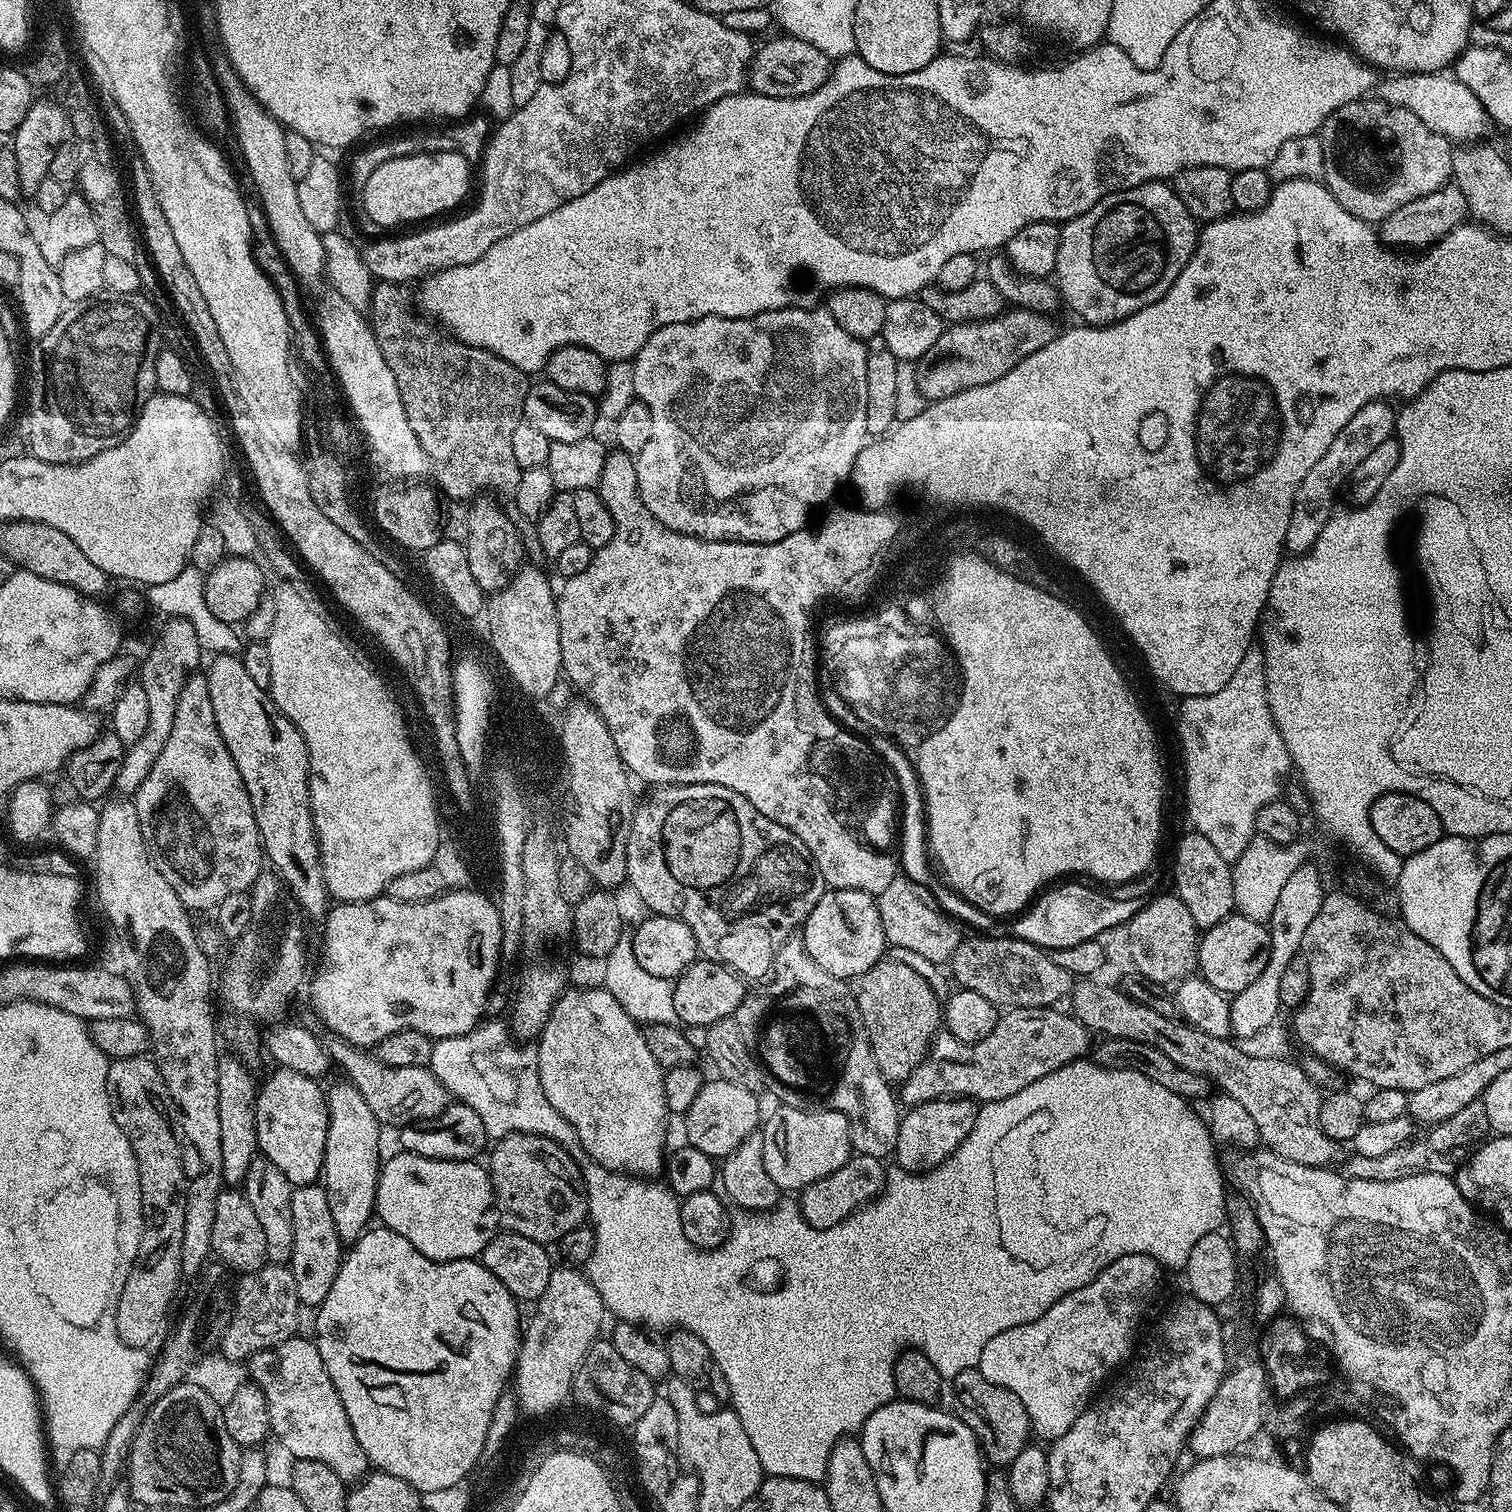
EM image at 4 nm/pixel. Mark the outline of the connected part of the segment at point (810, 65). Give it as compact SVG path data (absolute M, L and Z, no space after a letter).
M787 34L779 35L757 47L748 67L747 87L757 96L770 98L798 98L821 88L832 73L833 61L822 54L818 46L810 46L810 42L802 42Z

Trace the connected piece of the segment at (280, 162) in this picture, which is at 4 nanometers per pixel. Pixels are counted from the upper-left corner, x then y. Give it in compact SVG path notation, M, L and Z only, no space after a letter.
M224 66L218 72L218 81L227 104L231 131L236 131L240 156L252 175L251 187L260 196L260 204L268 219L272 238L280 247L280 252L288 263L288 270L295 274L297 281L305 285L312 284L325 275L323 242L321 233L310 226L310 221L304 217L302 206L298 202L297 180L290 175L290 166L286 162L286 129L252 97L231 67Z

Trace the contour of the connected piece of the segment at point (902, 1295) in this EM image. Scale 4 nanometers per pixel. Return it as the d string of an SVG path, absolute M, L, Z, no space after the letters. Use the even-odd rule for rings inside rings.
M1081 1058L1072 1064L1062 1066L1050 1074L1046 1074L1046 1078L1038 1078L1038 1082L1030 1082L1030 1086L1026 1086L1026 1090L1018 1090L1018 1094L1010 1094L1010 1098L989 1100L977 1111L976 1124L970 1130L967 1138L958 1146L958 1150L954 1150L952 1156L947 1156L938 1167L931 1168L929 1172L889 1171L884 1182L884 1189L880 1191L879 1196L872 1203L865 1204L864 1207L858 1209L848 1219L838 1222L829 1228L818 1229L810 1227L800 1212L792 1212L792 1216L784 1216L784 1248L780 1248L780 1256L784 1256L784 1260L780 1260L780 1268L784 1268L784 1304L760 1304L760 1220L752 1220L750 1218L749 1220L740 1220L740 1228L732 1228L732 1233L728 1235L728 1240L721 1248L701 1250L689 1242L686 1234L682 1234L680 1204L674 1198L664 1198L666 1194L660 1194L660 1191L664 1188L661 1183L653 1182L651 1179L641 1178L639 1176L629 1176L623 1172L612 1172L606 1166L588 1162L585 1163L586 1166L583 1165L582 1179L584 1181L584 1192L588 1196L588 1215L593 1234L596 1236L596 1245L593 1248L592 1256L587 1260L586 1275L589 1280L592 1280L595 1290L601 1295L605 1309L611 1315L613 1312L616 1315L615 1319L617 1321L647 1326L652 1330L668 1330L673 1326L676 1328L685 1328L686 1331L692 1332L698 1338L702 1338L702 1342L706 1342L710 1354L716 1360L719 1375L728 1383L728 1396L730 1397L730 1401L732 1400L732 1404L730 1404L731 1411L735 1412L736 1416L742 1422L742 1430L746 1430L746 1438L750 1438L750 1446L754 1446L754 1454L758 1454L758 1462L762 1466L765 1477L781 1476L782 1478L798 1478L799 1480L820 1482L828 1475L828 1459L832 1453L832 1447L835 1446L837 1440L843 1440L846 1434L855 1433L857 1430L863 1428L866 1418L870 1418L870 1414L874 1414L874 1410L878 1410L884 1404L890 1403L896 1396L894 1362L896 1361L896 1357L905 1348L911 1346L920 1349L921 1352L926 1354L926 1358L930 1358L930 1362L934 1362L934 1366L940 1372L941 1377L951 1378L957 1376L962 1370L975 1368L979 1365L980 1359L982 1358L982 1349L986 1346L986 1342L990 1342L990 1338L994 1338L994 1334L1002 1334L1002 1330L1010 1330L1014 1326L1022 1326L1026 1322L1038 1319L1043 1312L1050 1310L1050 1306L1054 1306L1054 1302L1058 1302L1068 1292L1073 1292L1075 1288L1086 1286L1102 1270L1106 1270L1106 1266L1110 1266L1110 1262L1114 1262L1126 1254L1146 1254L1150 1258L1160 1261L1165 1269L1183 1269L1186 1258L1190 1258L1190 1250L1194 1250L1194 1245L1198 1242L1198 1238L1217 1231L1226 1216L1226 1195L1224 1196L1225 1177L1222 1175L1221 1161L1220 1164L1216 1161L1217 1145L1214 1143L1214 1137L1207 1123L1202 1119L1201 1113L1199 1116L1192 1108L1195 1107L1189 1101L1185 1100L1183 1096L1166 1090L1166 1086L1158 1086L1158 1082L1146 1078L1146 1074L1138 1074L1129 1068L1103 1068L1102 1065L1094 1064L1088 1058ZM1002 1218L1010 1218L1006 1222L1010 1222L1010 1226L1012 1226L1012 1252L1008 1252L1008 1254L990 1254L990 1250L994 1246L992 1246L992 1238L988 1234L990 1234L990 1230L994 1230L994 1234L996 1234L996 1226L990 1226L990 1224L996 1222L996 1220L998 1222L1004 1222Z

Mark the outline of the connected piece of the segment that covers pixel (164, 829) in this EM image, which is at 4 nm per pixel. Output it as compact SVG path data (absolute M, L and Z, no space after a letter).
M192 674L182 686L181 697L178 698L176 713L174 714L173 729L170 730L170 736L166 740L166 744L162 746L157 760L150 766L148 772L145 772L144 780L136 788L134 803L140 819L140 829L144 835L144 842L148 846L152 859L156 862L156 869L162 874L162 878L166 878L166 882L170 882L174 894L178 894L178 898L185 908L189 910L195 910L195 908L215 909L216 905L222 902L222 898L226 898L235 892L248 892L254 881L260 877L266 864L266 857L264 845L260 839L258 822L252 809L250 794L242 782L242 774L238 774L238 766L234 762L234 758L230 758L230 750L226 750L226 742L222 738L222 734L218 734L218 722L214 722L214 706L210 706L210 686L207 675Z

